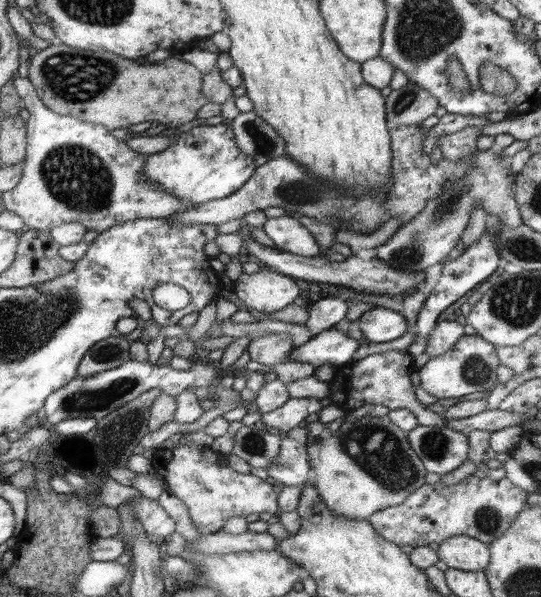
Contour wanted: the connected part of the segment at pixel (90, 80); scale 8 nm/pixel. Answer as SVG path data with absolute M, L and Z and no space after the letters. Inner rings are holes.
M55 40L48 48L32 53L28 64L27 78L32 81L46 107L56 114L71 115L84 122L104 126L108 131L130 128L144 122L166 124L170 131L174 131L181 125L196 120L198 110L209 102L201 91L203 74L176 53L160 62L149 63L122 58L111 52L72 48Z

